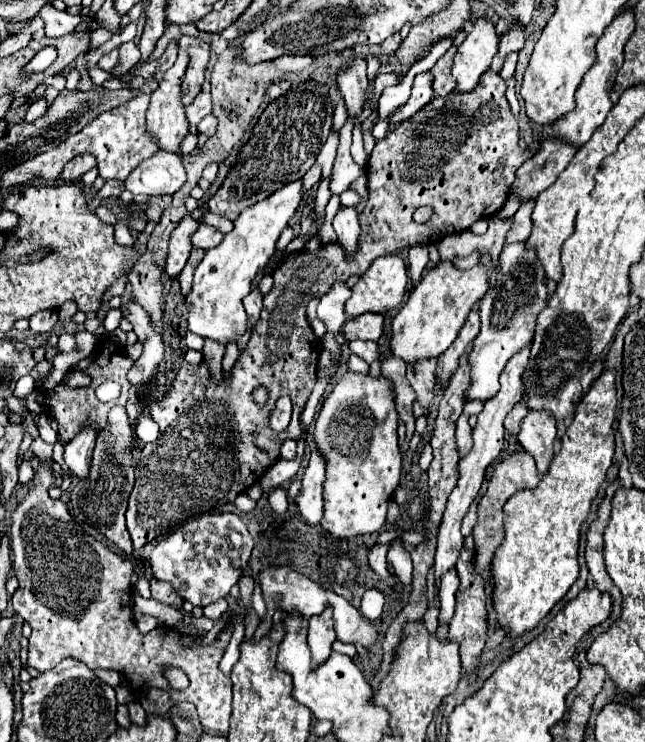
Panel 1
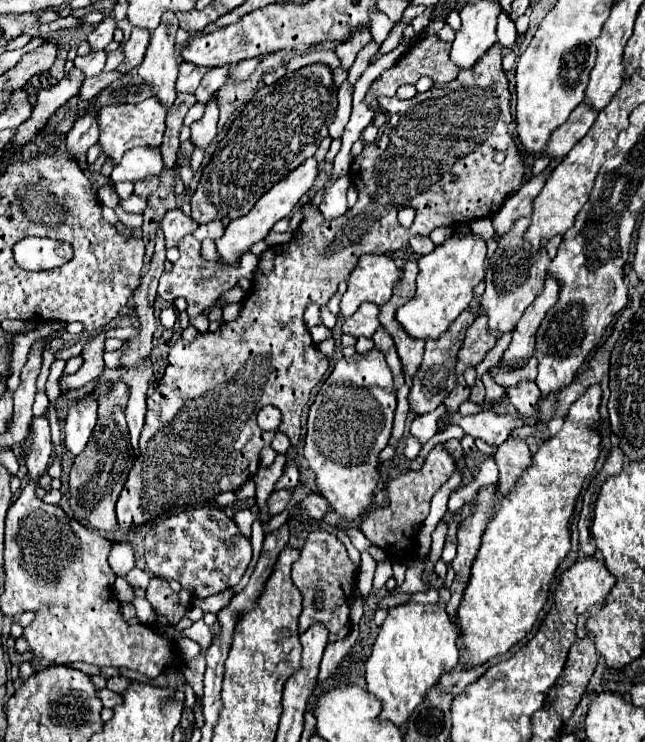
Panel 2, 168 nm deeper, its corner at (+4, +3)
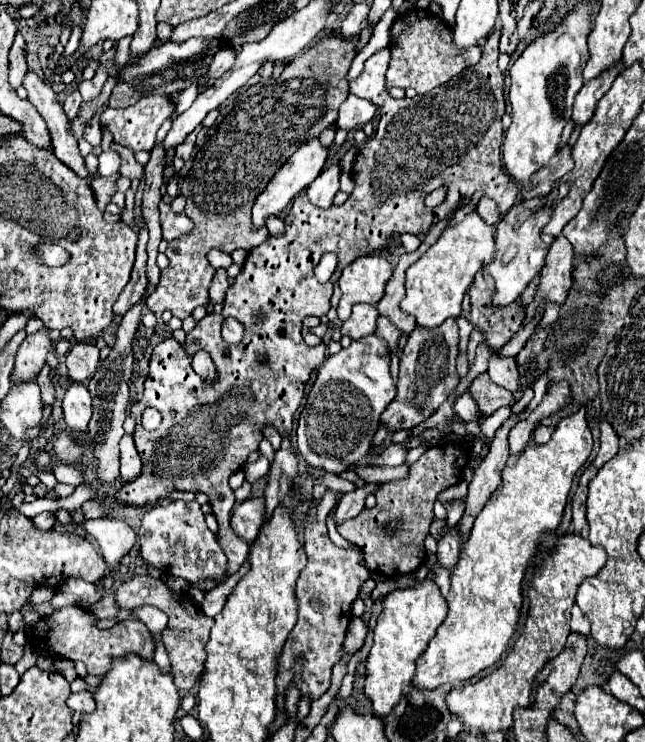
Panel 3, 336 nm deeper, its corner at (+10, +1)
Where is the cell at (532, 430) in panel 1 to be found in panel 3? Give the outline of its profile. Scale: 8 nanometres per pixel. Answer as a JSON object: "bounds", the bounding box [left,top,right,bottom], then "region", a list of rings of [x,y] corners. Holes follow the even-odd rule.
{"bounds":[486,355,520,393],"region":[[[492,355],[490,361],[488,361],[488,371],[486,373],[490,375],[490,379],[496,385],[500,385],[500,387],[504,387],[512,393],[516,393],[518,387],[520,387],[520,375],[518,375],[518,365],[516,365],[514,357]]]}

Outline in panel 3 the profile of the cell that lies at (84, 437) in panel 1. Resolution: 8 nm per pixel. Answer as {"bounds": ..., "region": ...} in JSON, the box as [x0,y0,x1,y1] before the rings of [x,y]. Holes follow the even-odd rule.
{"bounds":[64,383,92,433],"region":[[[72,383],[64,395],[64,421],[72,433],[84,433],[92,417],[92,397],[86,383]]]}

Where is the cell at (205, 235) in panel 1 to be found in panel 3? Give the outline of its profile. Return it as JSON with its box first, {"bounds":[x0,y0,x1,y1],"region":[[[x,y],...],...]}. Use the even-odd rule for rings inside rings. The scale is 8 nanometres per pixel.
{"bounds":[208,249,232,269],"region":[[[212,249],[212,251],[208,253],[208,261],[210,261],[210,265],[212,265],[214,269],[220,269],[220,267],[228,267],[228,265],[232,265],[230,255],[226,255],[226,253],[218,251],[218,249]]]}

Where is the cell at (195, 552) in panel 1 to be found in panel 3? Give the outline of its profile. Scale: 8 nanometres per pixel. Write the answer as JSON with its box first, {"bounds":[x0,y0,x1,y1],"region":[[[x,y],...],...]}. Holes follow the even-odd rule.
{"bounds":[138,501,226,583],"region":[[[174,501],[168,505],[154,505],[144,517],[138,529],[140,553],[152,567],[170,573],[172,577],[182,577],[188,583],[198,583],[202,579],[214,577],[224,579],[226,557],[216,541],[216,535],[206,527],[204,513],[196,501]]]}

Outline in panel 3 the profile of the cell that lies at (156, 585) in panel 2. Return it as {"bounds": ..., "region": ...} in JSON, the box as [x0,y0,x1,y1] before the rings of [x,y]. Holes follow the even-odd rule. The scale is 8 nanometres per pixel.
{"bounds":[114,575,214,691],"region":[[[136,575],[136,577],[126,579],[118,587],[114,599],[116,599],[118,609],[132,609],[132,607],[140,607],[140,605],[154,605],[154,607],[158,607],[160,611],[164,611],[168,615],[168,624],[166,631],[162,633],[162,641],[164,641],[164,647],[166,647],[170,663],[172,663],[174,683],[176,683],[176,687],[180,691],[192,689],[196,679],[204,671],[204,659],[206,659],[204,645],[208,641],[210,627],[214,625],[214,619],[206,617],[204,611],[200,609],[200,605],[196,607],[186,591],[176,591],[174,593],[162,579],[154,579],[150,575]]]}

